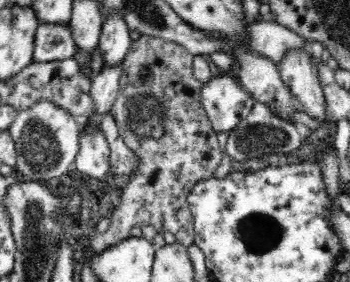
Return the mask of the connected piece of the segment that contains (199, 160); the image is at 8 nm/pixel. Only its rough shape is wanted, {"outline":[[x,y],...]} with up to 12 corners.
{"outline":[[141,36],[114,117],[138,157],[95,252],[132,227],[194,243],[218,135],[194,54]]}

